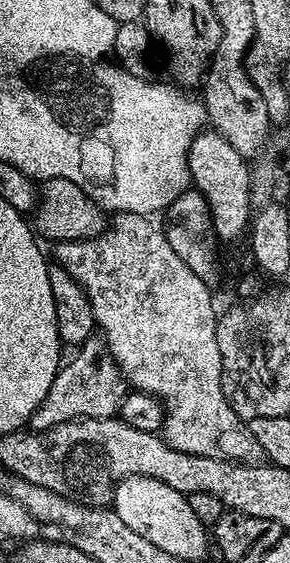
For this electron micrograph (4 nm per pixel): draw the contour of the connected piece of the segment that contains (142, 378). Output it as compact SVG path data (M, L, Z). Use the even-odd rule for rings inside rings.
M137 212L114 215L105 231L90 240L60 241L56 245L56 263L83 286L91 302L96 327L105 331L103 339L121 375L136 391L156 396L164 404L163 436L171 447L187 454L213 456L216 460L242 464L260 461L263 453L259 442L251 434L248 423L237 417L221 385L217 341L219 312L213 309L210 285L204 284L195 270L171 250L171 242L167 242L164 231L151 221L149 216Z

